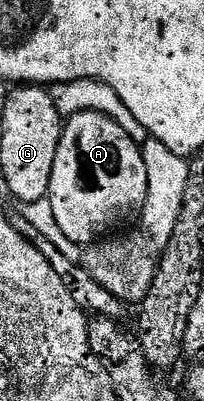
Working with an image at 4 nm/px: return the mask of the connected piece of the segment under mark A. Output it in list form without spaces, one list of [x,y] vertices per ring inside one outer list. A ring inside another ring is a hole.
[[[82,112],[73,114],[72,117],[65,119],[62,127],[62,135],[60,136],[60,148],[56,148],[56,164],[52,164],[52,180],[50,181],[49,201],[54,201],[50,206],[50,214],[54,217],[54,222],[58,225],[58,230],[70,242],[75,242],[79,248],[85,248],[101,239],[103,236],[111,233],[110,226],[114,226],[117,222],[122,222],[130,213],[141,211],[144,200],[148,196],[148,168],[144,168],[144,156],[139,143],[132,140],[132,136],[128,136],[128,132],[124,132],[124,128],[120,128],[120,124],[116,124],[116,120],[112,120],[108,116],[104,116],[100,112]]]

